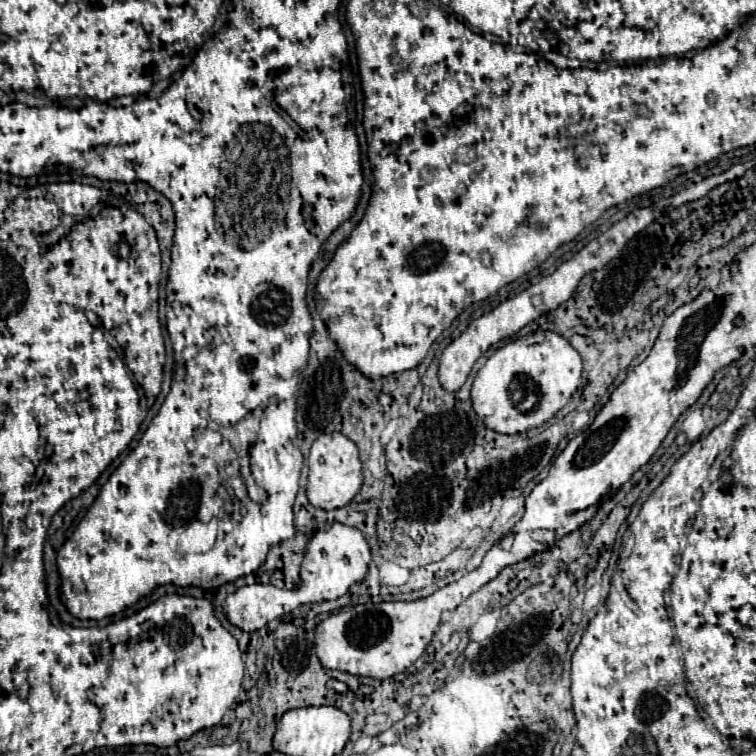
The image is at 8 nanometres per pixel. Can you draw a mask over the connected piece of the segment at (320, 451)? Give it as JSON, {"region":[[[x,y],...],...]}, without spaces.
{"region":[[[340,432],[320,434],[314,440],[308,456],[308,468],[310,468],[310,474],[308,474],[306,496],[312,506],[322,510],[336,510],[352,502],[352,498],[358,494],[364,480],[358,446]]]}

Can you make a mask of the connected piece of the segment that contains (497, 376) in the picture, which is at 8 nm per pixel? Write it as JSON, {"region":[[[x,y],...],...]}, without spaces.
{"region":[[[536,331],[498,348],[478,370],[472,384],[472,406],[486,428],[500,434],[526,432],[542,426],[568,404],[582,378],[582,358],[556,332]]]}

